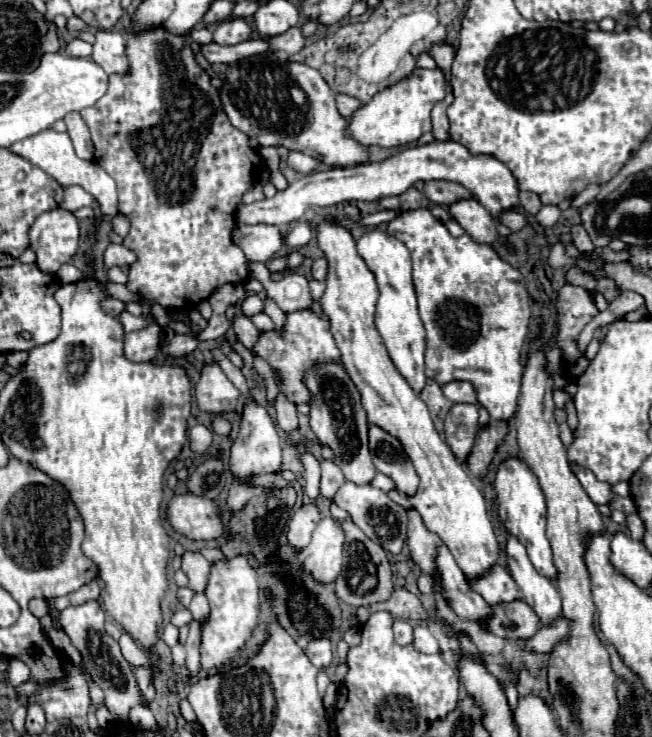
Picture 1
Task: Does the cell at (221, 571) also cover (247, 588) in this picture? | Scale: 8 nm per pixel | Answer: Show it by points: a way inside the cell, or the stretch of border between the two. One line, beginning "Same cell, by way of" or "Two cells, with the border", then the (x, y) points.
Same cell, by way of (236, 575)

